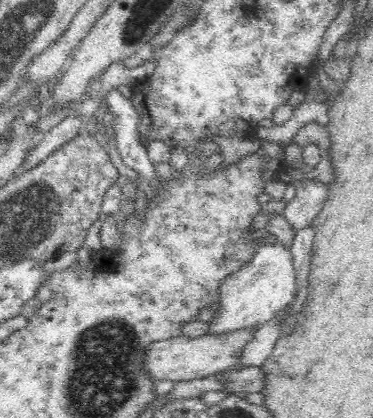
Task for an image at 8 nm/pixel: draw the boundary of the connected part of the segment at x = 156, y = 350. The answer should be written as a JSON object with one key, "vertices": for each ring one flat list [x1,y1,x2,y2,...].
{"vertices":[[246,327,222,334,206,334,199,337,180,335,171,339,159,340,143,352,145,368,154,382,161,380,187,381,195,378,212,377,225,370,238,367,238,362,246,344,254,340,258,328]]}

